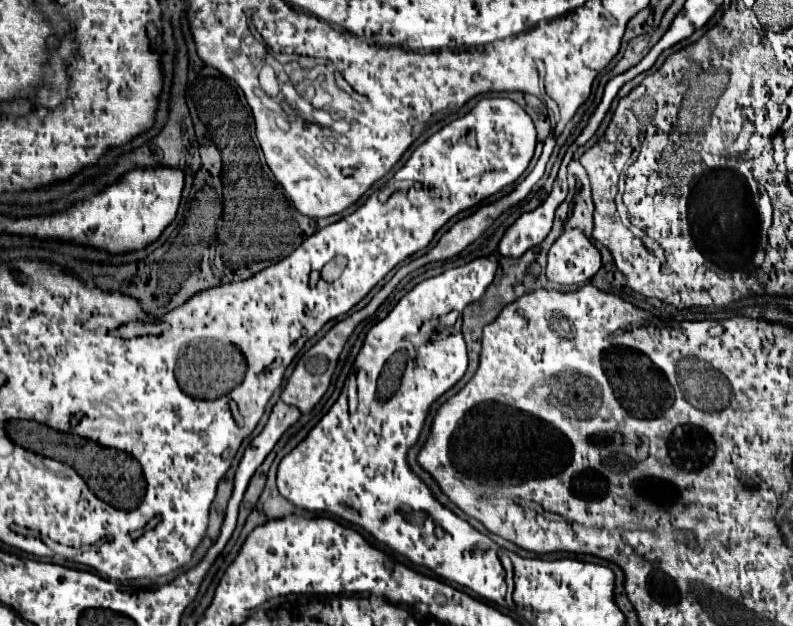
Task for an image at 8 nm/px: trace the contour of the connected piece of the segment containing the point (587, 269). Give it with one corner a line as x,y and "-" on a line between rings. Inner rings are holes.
580,229
564,231
548,251
546,275
560,285
582,285
600,269
600,251

